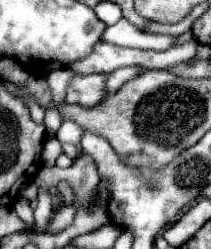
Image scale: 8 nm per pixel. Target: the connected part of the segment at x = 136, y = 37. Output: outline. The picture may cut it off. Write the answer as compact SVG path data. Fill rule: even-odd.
M120 19L118 23L106 27L106 31L102 35L102 41L110 41L110 43L116 43L116 45L124 45L124 47L166 51L166 49L170 49L178 43L178 37L148 33L148 31L136 29L136 25L132 25L130 21Z

